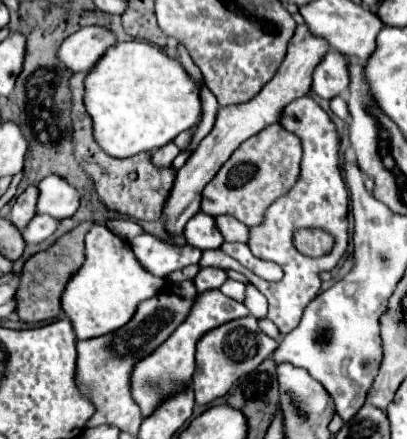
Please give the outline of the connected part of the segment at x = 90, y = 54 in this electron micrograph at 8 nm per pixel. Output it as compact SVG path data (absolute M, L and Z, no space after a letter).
M84 26L62 42L58 60L72 72L88 72L114 42L116 38L110 30L102 26Z

